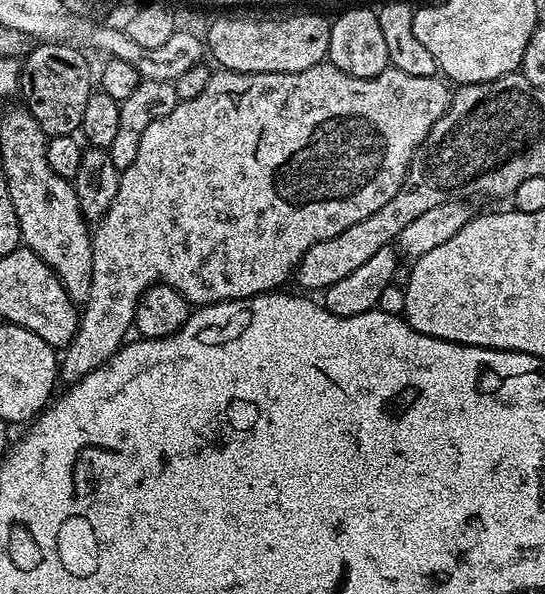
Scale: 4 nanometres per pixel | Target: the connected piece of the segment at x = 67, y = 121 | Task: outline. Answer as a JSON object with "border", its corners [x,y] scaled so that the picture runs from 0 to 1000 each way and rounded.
{"border":[[[75,71],[44,96],[39,109],[35,162],[37,167],[46,167],[40,168],[44,180],[51,182],[64,205],[72,205],[84,231],[130,229],[149,214],[152,185],[160,180],[160,165],[174,153],[172,136],[171,141],[163,136],[163,114],[156,109],[156,94],[158,89],[147,81],[132,81],[123,74]]]}

